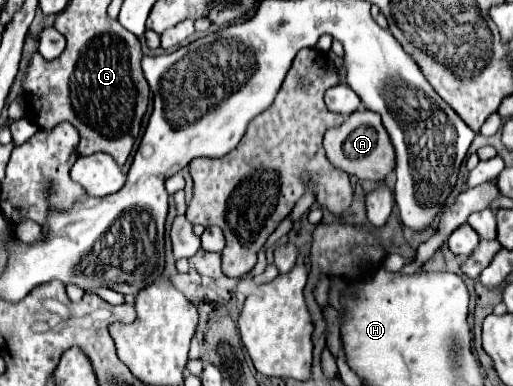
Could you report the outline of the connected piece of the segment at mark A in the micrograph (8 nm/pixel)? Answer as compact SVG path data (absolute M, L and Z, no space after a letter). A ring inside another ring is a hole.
M368 109L354 111L340 127L328 129L324 135L324 151L328 161L346 171L348 175L356 175L366 181L384 181L384 177L394 169L394 147L390 145L390 137L380 123L378 113Z

